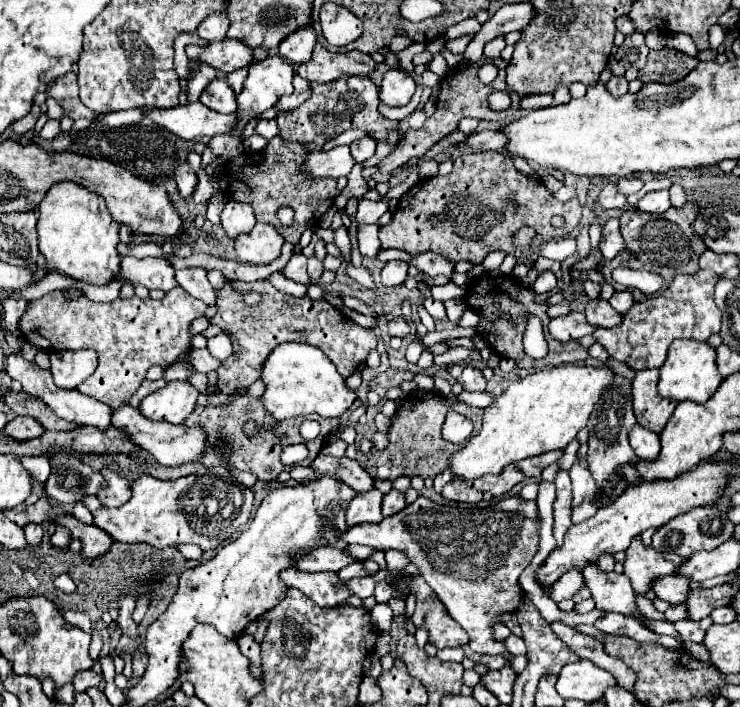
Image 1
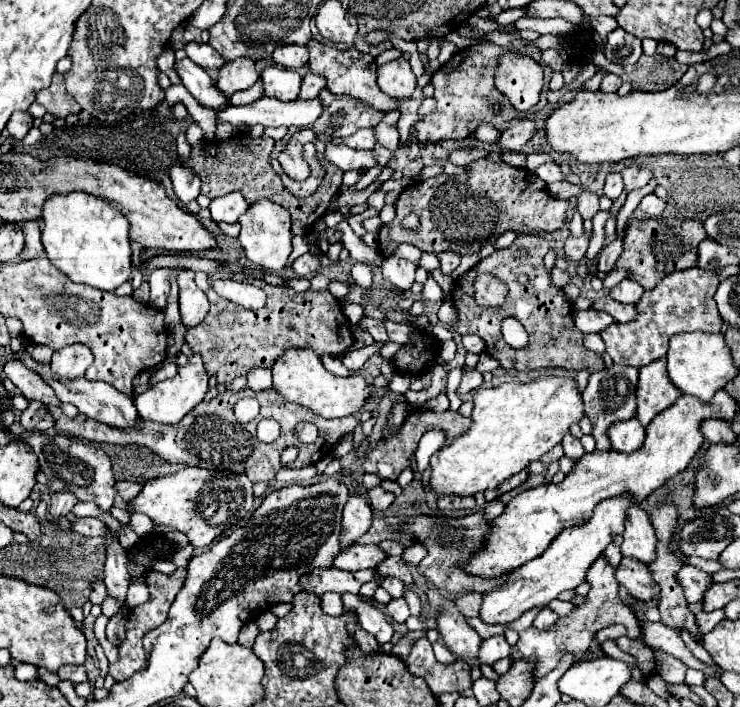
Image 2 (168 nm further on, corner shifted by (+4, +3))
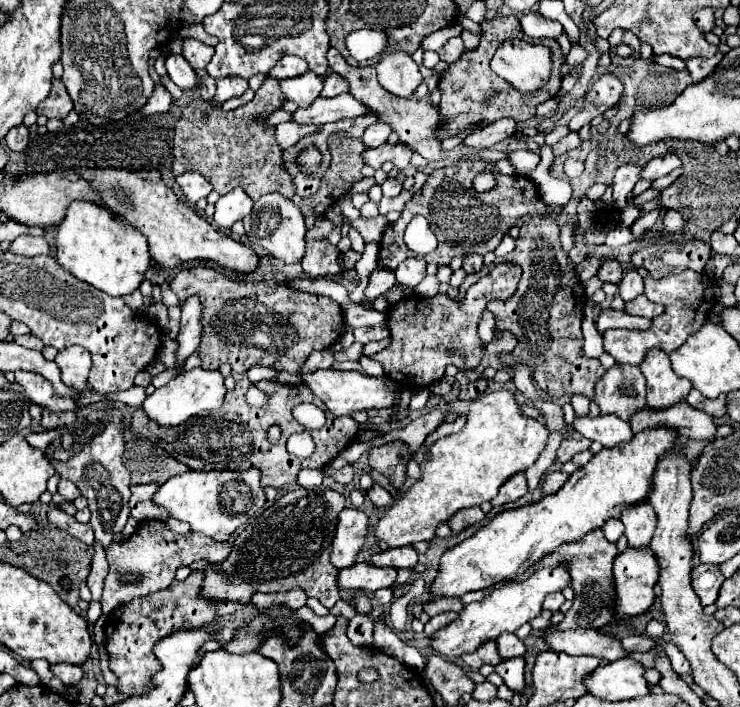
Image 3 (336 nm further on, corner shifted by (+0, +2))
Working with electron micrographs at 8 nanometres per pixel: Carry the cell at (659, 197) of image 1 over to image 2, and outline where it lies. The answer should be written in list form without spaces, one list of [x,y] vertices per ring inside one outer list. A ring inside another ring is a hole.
[[[648,194],[642,198],[640,208],[650,216],[650,218],[662,218],[662,212],[666,208],[666,204],[656,196],[656,194]]]

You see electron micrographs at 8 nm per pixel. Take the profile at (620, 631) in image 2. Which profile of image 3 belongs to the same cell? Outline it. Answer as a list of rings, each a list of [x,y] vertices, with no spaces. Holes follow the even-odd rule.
[[[548,627],[542,637],[546,643],[556,649],[570,655],[594,655],[606,661],[616,661],[624,657],[624,649],[620,641],[612,635],[600,633],[598,629],[566,629],[558,631],[554,627]]]

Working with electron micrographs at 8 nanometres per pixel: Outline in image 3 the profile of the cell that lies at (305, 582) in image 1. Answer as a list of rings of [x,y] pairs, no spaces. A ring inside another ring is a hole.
[[[356,563],[348,569],[338,571],[338,587],[350,591],[376,591],[382,587],[392,587],[396,581],[396,569],[392,567],[372,567],[366,563]]]

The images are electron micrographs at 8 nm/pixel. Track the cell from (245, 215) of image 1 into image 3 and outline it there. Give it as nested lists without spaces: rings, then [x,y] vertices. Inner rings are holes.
[[[238,187],[238,189],[222,195],[216,201],[214,221],[216,221],[216,225],[220,225],[224,229],[230,229],[236,221],[242,221],[250,213],[252,205],[254,205],[254,201]]]

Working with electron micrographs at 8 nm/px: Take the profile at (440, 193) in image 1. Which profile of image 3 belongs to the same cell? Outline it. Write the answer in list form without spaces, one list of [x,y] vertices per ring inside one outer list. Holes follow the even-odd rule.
[[[472,161],[436,169],[432,175],[428,175],[424,187],[416,191],[414,197],[406,203],[400,219],[386,227],[384,237],[380,241],[380,265],[386,269],[396,269],[408,257],[420,257],[426,259],[428,263],[448,265],[452,257],[464,257],[468,253],[486,255],[488,251],[494,251],[500,245],[502,237],[510,231],[510,227],[516,225],[516,221],[522,215],[532,213],[532,209],[534,213],[543,213],[544,209],[561,210],[559,206],[544,205],[532,179],[522,175],[502,175],[502,173],[494,173],[494,175],[496,175],[496,185],[484,193],[478,193],[472,187]],[[414,215],[424,215],[434,235],[438,237],[438,247],[430,255],[418,255],[410,251],[402,241],[404,227]]]

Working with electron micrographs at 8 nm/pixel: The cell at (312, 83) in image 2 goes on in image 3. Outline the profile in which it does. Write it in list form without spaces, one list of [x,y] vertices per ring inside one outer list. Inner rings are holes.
[[[332,71],[328,75],[324,75],[322,79],[324,79],[324,89],[322,89],[320,95],[324,95],[324,97],[336,97],[336,95],[348,91],[348,83],[340,75],[336,75]]]

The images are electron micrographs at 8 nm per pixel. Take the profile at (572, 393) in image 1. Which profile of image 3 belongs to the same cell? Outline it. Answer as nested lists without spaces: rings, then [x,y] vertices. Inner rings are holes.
[[[500,389],[474,399],[466,427],[456,435],[438,439],[430,447],[422,477],[380,517],[374,527],[376,537],[390,547],[430,541],[440,521],[448,521],[458,509],[494,499],[506,479],[532,467],[546,449],[548,437],[550,431],[538,419],[522,415],[512,391]]]

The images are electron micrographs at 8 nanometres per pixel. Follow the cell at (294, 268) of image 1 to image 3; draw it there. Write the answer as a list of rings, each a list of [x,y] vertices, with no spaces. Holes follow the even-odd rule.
[[[328,239],[310,241],[306,245],[306,255],[302,259],[302,269],[310,279],[318,277],[332,277],[338,275],[342,269],[338,265],[338,247],[330,245]]]

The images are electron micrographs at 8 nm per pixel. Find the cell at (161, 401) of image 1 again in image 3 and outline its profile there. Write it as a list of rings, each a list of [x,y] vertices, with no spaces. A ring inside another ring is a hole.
[[[196,367],[190,371],[182,371],[176,379],[168,381],[164,387],[160,387],[152,395],[148,395],[146,401],[142,403],[142,409],[158,425],[174,427],[174,425],[184,423],[192,415],[200,415],[200,413],[218,409],[222,405],[224,395],[226,395],[224,377],[218,373],[218,370],[210,371]]]

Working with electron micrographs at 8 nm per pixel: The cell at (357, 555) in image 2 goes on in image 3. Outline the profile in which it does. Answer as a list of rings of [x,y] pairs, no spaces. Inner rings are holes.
[[[394,547],[394,549],[386,549],[374,555],[366,557],[368,565],[378,565],[378,567],[414,567],[418,563],[418,553],[412,547]]]

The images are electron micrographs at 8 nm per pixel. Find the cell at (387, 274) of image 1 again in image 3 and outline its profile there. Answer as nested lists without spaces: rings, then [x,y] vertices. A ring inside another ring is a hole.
[[[406,259],[396,269],[398,283],[402,283],[410,289],[414,289],[424,277],[426,277],[426,261],[422,261],[422,259]]]

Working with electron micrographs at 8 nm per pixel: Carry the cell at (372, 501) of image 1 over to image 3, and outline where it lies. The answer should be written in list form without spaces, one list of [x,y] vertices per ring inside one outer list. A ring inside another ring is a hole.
[[[348,507],[340,513],[334,543],[332,543],[332,565],[336,569],[350,567],[356,563],[356,555],[360,553],[364,539],[368,535],[368,517],[364,511],[356,507]]]

